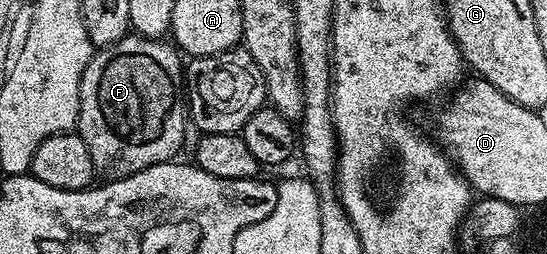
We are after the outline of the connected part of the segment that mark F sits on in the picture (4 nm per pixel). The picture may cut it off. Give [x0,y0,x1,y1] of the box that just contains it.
[77,34,185,180]

